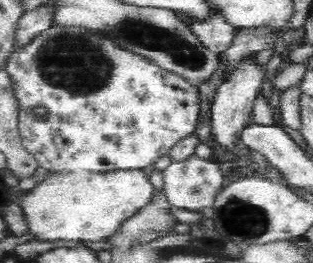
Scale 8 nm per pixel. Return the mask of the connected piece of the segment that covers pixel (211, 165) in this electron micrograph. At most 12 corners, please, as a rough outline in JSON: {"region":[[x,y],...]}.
{"region":[[192,156],[163,171],[174,208],[210,208],[224,166]]}

